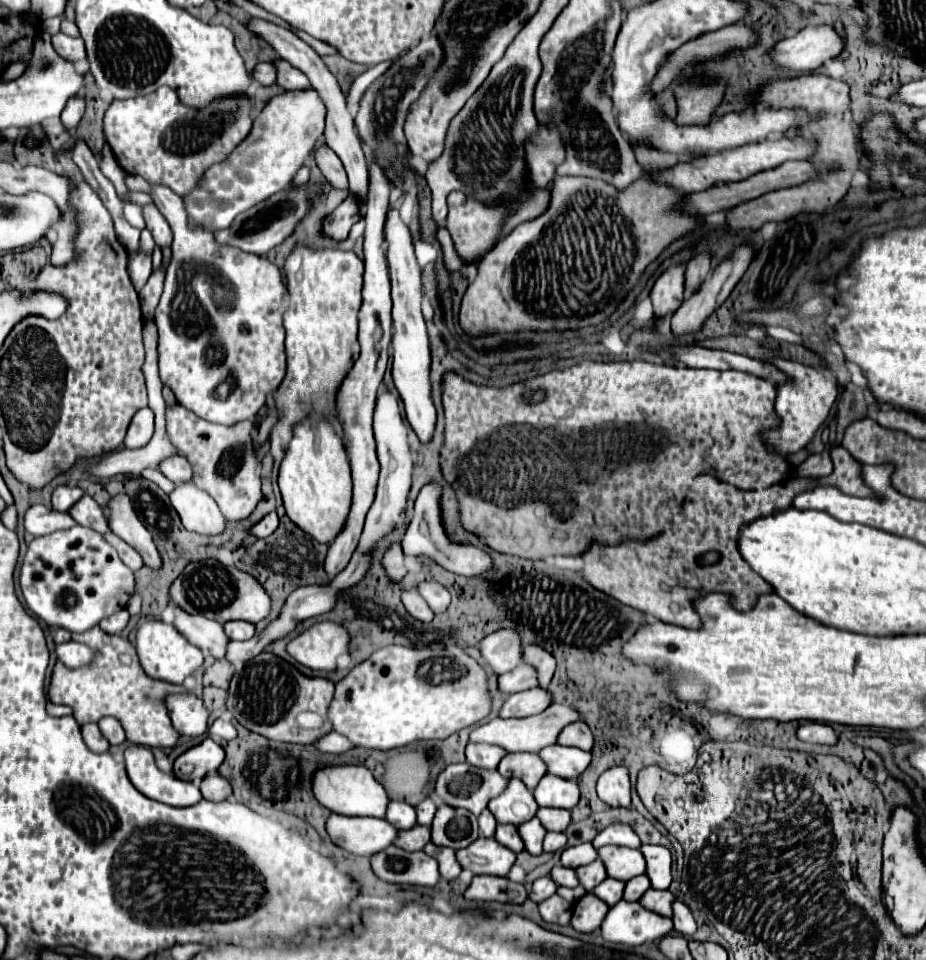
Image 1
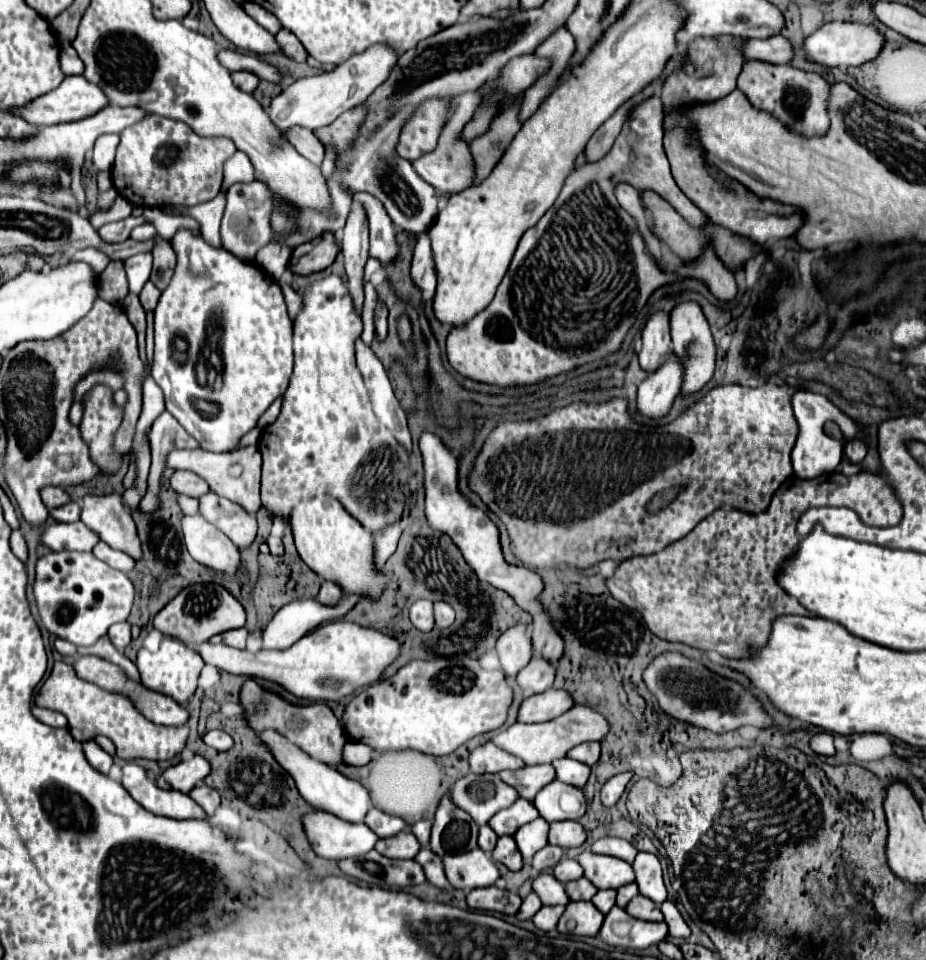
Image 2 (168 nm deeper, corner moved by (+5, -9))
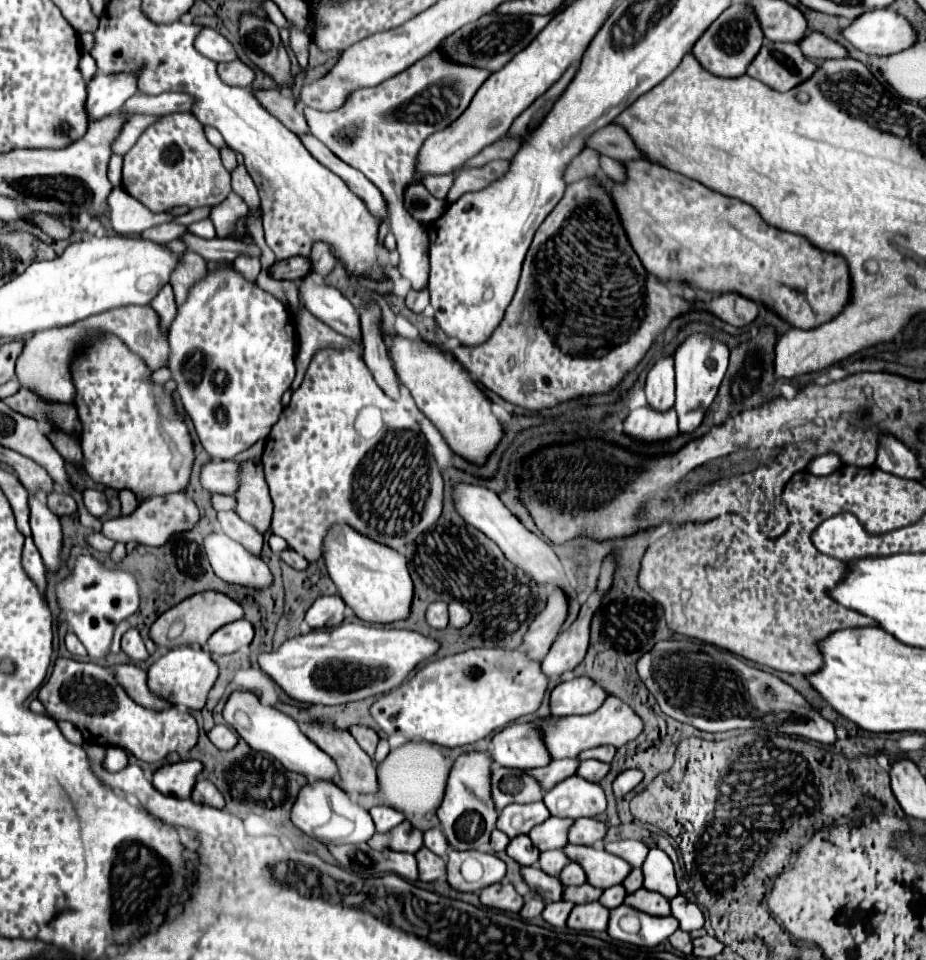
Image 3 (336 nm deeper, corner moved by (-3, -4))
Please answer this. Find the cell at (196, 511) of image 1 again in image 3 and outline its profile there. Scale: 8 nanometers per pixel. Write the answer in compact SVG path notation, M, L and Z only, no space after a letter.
M222 531L210 533L204 539L204 547L214 573L226 583L252 589L268 589L272 585L268 565L260 557L244 551L240 543L228 539Z

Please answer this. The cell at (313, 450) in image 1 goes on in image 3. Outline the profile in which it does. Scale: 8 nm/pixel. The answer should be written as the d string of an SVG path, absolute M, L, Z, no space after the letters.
M338 527L332 529L332 535L324 541L324 561L334 585L338 587L338 595L358 619L388 625L410 617L414 585L406 557L398 551L364 539L364 535L352 531L352 527Z

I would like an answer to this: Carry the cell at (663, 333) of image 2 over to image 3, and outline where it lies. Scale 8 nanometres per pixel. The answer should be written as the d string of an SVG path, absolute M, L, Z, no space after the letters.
M674 359L658 361L646 379L646 401L656 411L668 411L674 405Z

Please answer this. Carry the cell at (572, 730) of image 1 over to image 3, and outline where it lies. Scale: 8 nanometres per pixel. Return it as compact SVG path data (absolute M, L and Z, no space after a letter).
M602 745L602 747L594 747L594 749L588 749L588 751L582 751L578 755L578 759L598 759L598 761L604 761L604 763L610 763L612 757L616 753L616 747L612 745Z

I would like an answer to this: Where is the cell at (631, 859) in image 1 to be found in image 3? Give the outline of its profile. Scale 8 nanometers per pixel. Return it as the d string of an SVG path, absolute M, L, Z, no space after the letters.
M568 843L564 847L564 853L570 861L576 861L578 865L582 865L586 871L588 883L600 889L608 889L612 885L622 883L628 871L632 871L632 867L626 861L604 851L602 847L582 847L582 845Z

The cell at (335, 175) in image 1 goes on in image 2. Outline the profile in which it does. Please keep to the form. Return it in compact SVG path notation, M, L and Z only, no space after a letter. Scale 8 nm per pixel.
M296 128L296 132L292 132L292 136L288 136L288 140L296 148L296 152L300 156L304 156L306 160L310 160L314 166L322 164L324 146L320 144L320 140L316 140L316 136L312 132L308 132L306 128Z

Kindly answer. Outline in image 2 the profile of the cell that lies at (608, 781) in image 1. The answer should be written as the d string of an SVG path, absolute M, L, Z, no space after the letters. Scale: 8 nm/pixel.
M622 772L622 774L612 776L612 778L602 786L602 790L600 790L600 800L602 800L602 804L608 806L608 808L614 806L614 804L620 800L620 796L622 796L626 784L630 782L630 778L632 778L632 772Z

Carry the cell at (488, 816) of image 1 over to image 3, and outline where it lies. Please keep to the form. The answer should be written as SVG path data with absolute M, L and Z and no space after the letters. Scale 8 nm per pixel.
M494 829L492 831L492 839L490 839L490 845L492 845L492 849L498 853L498 851L504 851L506 847L508 847L508 843L510 843L510 837L508 835L504 835L502 831L498 831L498 829Z

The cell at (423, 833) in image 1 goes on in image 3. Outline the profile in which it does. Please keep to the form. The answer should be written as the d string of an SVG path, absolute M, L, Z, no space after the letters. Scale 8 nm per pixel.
M402 821L398 827L394 827L388 833L376 833L368 841L368 845L376 851L382 849L392 849L392 851L404 851L404 853L416 853L424 843L422 843L422 833L414 829L408 821Z

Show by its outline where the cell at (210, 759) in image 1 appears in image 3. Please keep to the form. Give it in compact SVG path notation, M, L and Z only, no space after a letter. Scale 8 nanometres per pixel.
M180 761L174 765L162 765L154 773L152 785L162 795L174 795L180 799L188 799L200 771L202 771L202 763L198 761Z

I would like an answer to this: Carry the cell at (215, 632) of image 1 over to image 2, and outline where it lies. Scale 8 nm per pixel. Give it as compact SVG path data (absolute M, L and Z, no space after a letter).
M344 620L322 624L286 650L260 650L252 654L248 650L230 648L226 644L212 644L210 640L198 644L196 650L206 664L212 664L224 672L266 678L282 684L298 698L316 702L340 700L342 696L356 692L360 686L376 682L382 670L398 656L396 640L384 636L382 632L374 632Z

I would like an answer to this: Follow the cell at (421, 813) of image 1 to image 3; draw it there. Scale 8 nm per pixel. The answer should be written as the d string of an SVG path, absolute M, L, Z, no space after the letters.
M432 829L432 831L426 831L424 833L424 845L432 851L432 853L436 853L438 857L442 857L442 859L446 859L446 851L448 851L448 841L446 841L446 837L444 837L444 833L440 831L440 829Z

